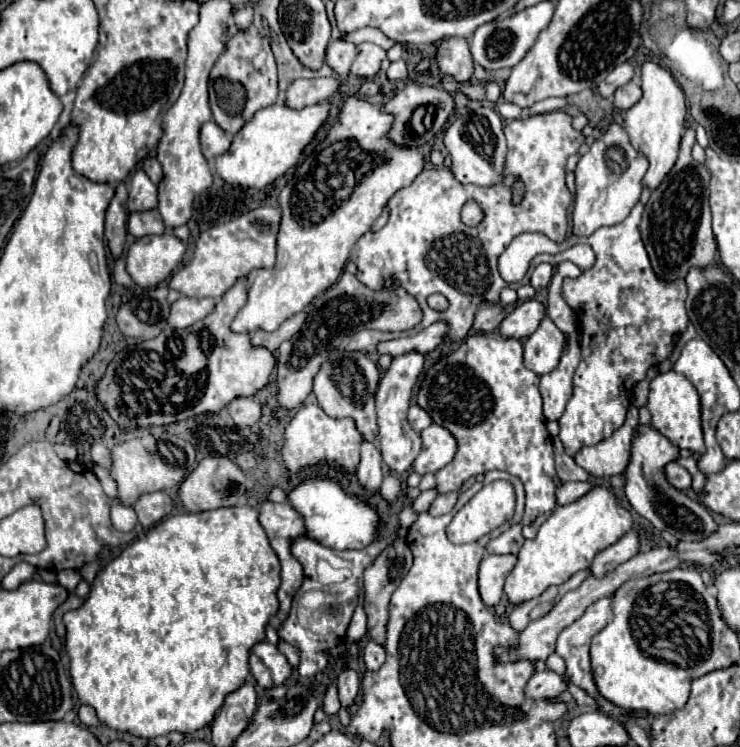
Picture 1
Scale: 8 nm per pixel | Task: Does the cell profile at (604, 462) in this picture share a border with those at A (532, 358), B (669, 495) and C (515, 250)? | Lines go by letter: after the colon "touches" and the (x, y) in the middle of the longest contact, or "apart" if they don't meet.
A: apart
B: touches (630, 448)
C: touches (609, 435)

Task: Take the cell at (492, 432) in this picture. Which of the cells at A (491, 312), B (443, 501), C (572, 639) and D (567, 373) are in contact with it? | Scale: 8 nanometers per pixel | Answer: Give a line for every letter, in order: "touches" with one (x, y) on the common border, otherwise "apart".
A: touches (486, 332)
B: touches (448, 492)
C: apart
D: touches (541, 399)

